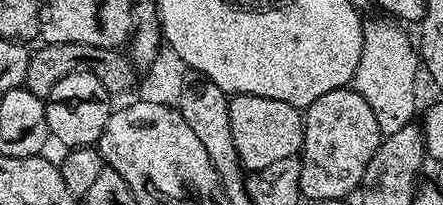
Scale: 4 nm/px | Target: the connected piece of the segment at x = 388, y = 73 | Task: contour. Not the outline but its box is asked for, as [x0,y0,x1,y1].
[351,23,420,136]

